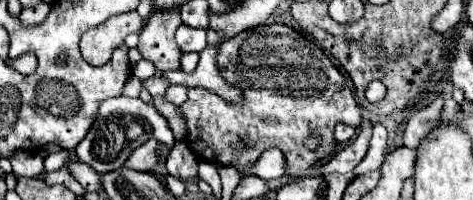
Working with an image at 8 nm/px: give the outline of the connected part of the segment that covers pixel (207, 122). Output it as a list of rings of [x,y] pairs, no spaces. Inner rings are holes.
[[[258,25],[222,41],[216,63],[226,83],[240,87],[250,97],[250,103],[236,105],[216,93],[208,93],[208,89],[188,89],[188,99],[180,109],[188,125],[186,141],[198,143],[190,147],[200,159],[240,169],[254,163],[266,149],[280,147],[286,157],[286,175],[298,177],[336,149],[334,127],[338,123],[360,125],[360,107],[354,101],[346,77],[316,43],[310,45],[308,37],[288,25]],[[310,133],[322,135],[318,151],[304,147],[304,139]],[[246,137],[248,149],[242,147],[242,139]]]

